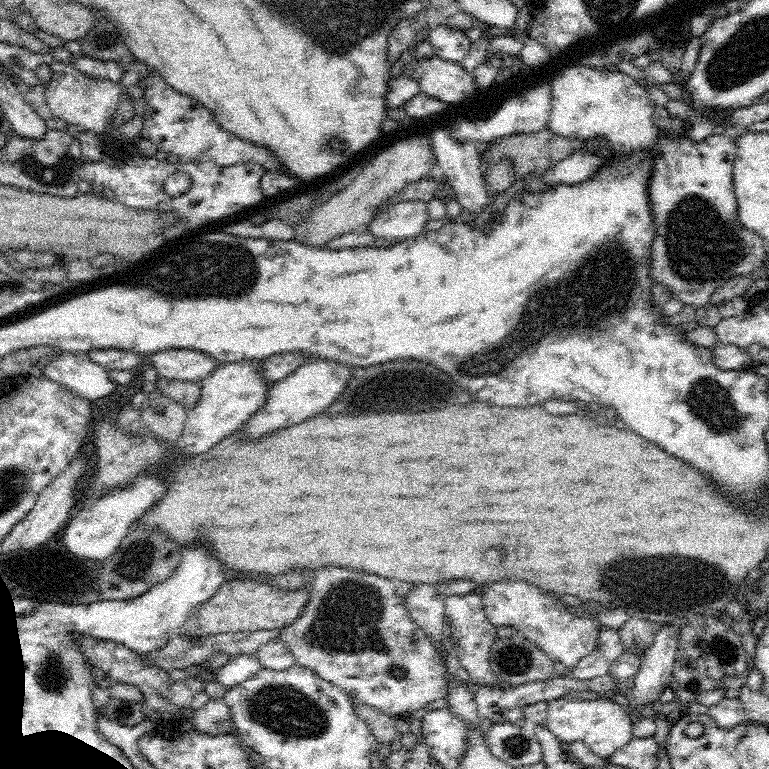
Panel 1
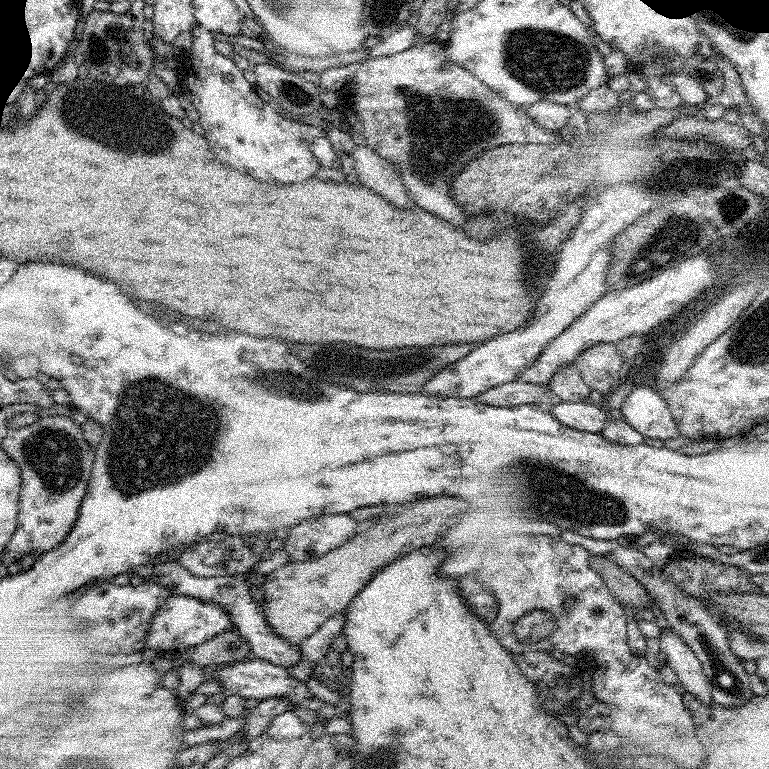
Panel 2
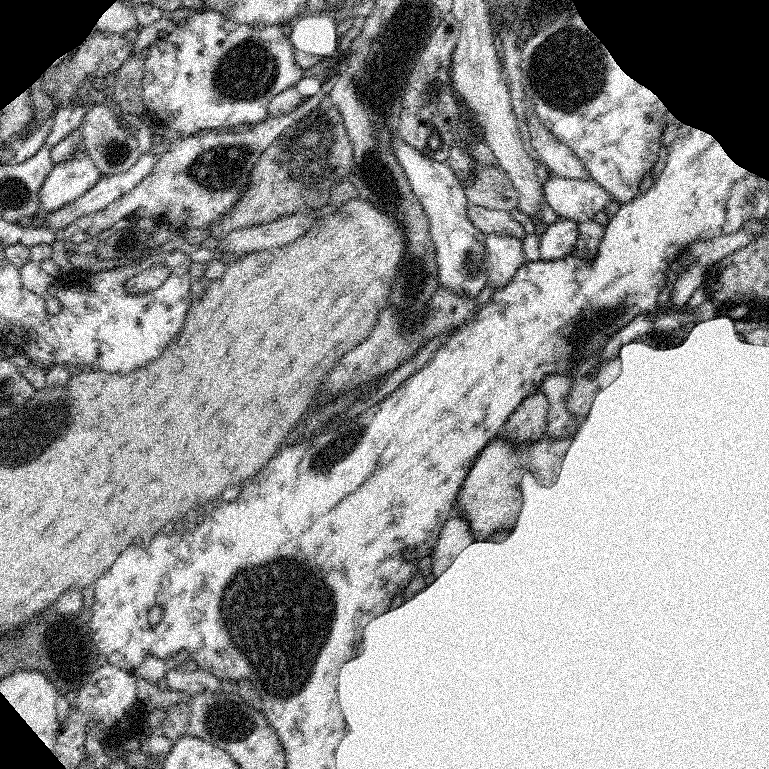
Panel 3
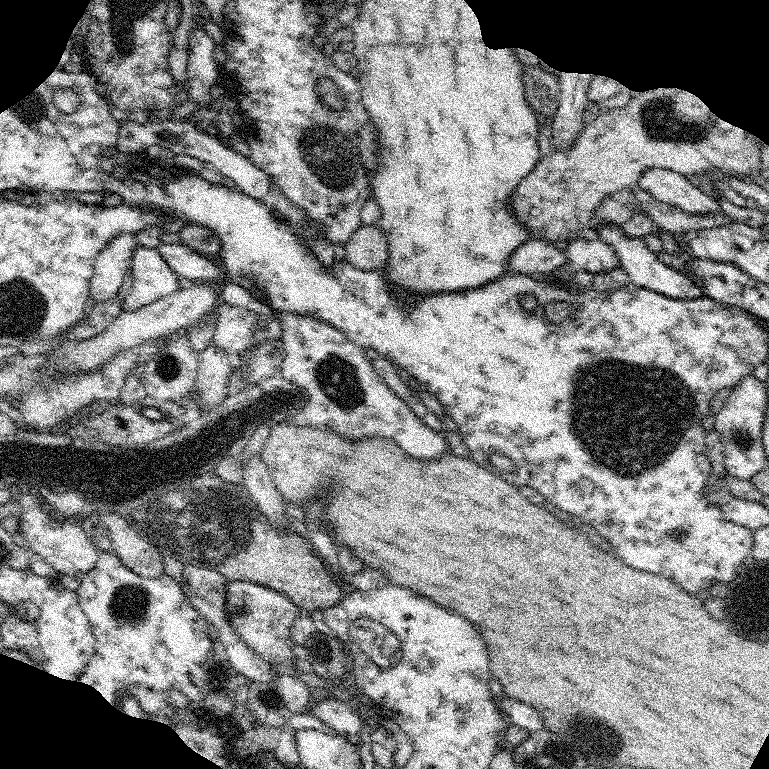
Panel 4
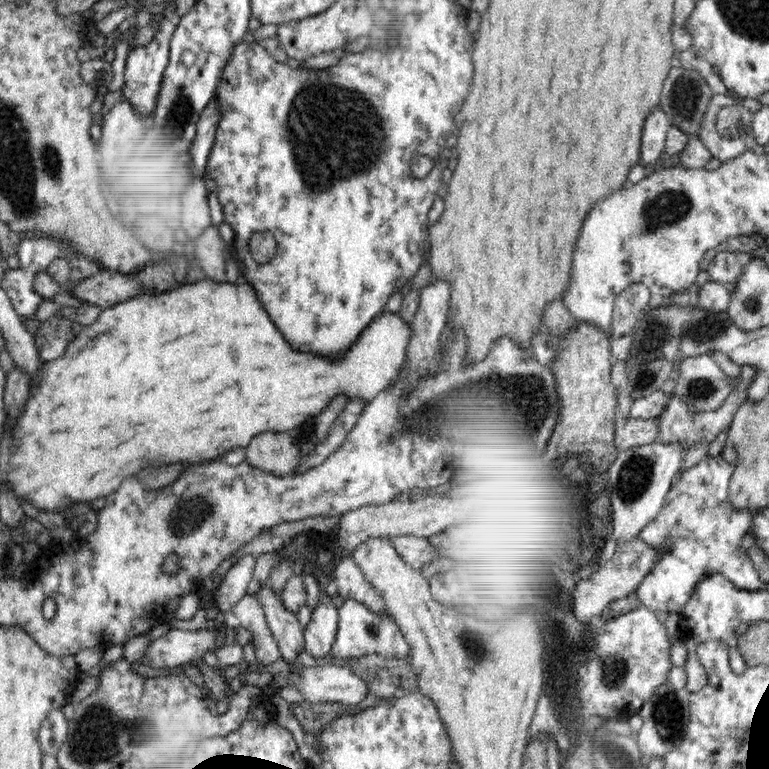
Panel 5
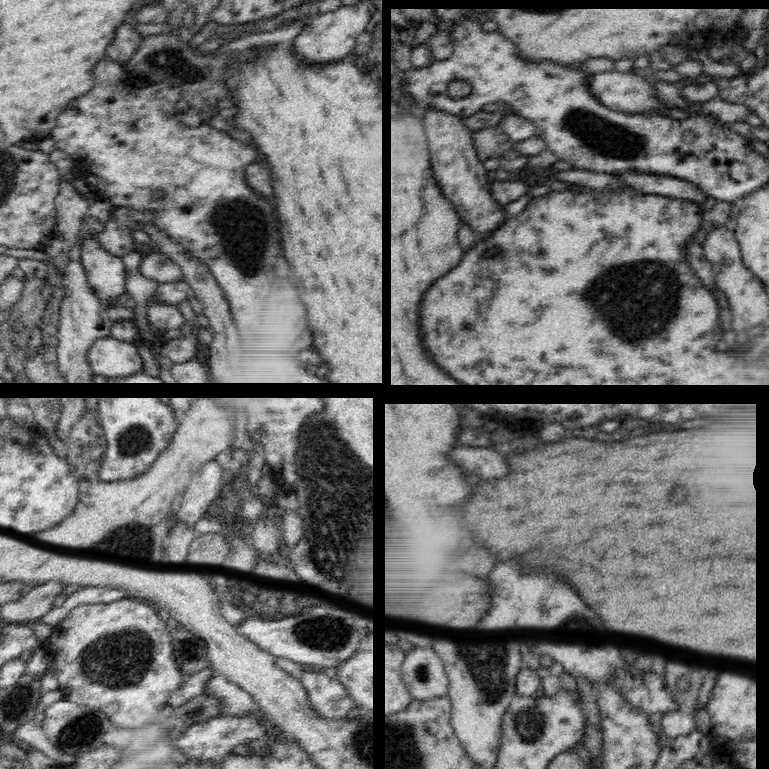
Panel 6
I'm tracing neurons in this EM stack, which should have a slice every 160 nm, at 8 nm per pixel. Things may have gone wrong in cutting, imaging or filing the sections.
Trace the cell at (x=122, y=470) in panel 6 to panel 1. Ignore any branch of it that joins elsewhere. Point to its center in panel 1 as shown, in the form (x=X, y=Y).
(x=90, y=381)

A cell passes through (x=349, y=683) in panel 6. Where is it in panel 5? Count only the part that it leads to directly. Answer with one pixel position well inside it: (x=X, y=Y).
(x=677, y=423)

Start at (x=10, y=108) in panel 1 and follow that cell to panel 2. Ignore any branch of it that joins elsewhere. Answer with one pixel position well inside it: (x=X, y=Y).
(x=686, y=665)

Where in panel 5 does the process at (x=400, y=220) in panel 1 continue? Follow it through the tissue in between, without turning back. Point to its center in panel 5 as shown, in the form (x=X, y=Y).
(x=210, y=250)

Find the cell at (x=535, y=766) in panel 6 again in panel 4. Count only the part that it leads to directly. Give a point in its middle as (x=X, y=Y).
(x=332, y=762)

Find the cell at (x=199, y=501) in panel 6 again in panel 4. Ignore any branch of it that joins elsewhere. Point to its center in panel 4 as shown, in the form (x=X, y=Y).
(x=236, y=327)

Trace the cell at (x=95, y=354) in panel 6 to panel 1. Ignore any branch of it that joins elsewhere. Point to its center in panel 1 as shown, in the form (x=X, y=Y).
(x=180, y=365)

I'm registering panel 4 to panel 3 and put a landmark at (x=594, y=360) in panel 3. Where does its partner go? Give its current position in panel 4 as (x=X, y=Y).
(x=302, y=199)

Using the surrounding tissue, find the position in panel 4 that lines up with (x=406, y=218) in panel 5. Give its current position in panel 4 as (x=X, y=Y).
(x=536, y=457)

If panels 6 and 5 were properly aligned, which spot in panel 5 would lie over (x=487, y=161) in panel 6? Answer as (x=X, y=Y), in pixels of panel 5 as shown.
(x=173, y=241)

